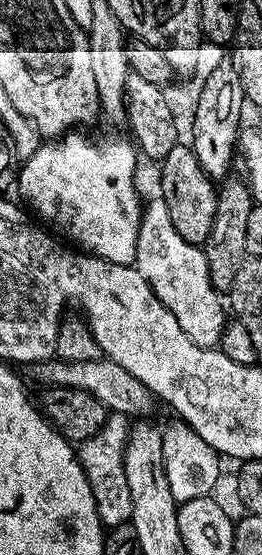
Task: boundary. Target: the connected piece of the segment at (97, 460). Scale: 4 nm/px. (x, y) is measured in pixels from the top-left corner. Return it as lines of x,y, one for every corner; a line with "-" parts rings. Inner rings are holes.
110,412
101,430
87,440
81,441
77,449
78,460
82,463
84,474
92,486
92,494
96,498
98,517
107,529
127,523
132,514
132,494
128,490
128,478
124,474
127,435
127,417
121,412

